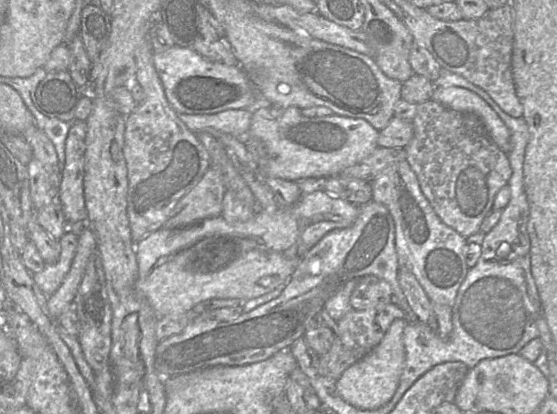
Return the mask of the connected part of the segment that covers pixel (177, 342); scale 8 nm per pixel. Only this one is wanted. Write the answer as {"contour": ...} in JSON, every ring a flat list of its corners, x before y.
{"contour":[[370,200,358,206,358,216,351,226,330,231,303,256,278,297,247,313,242,312,230,321,192,320,180,333,158,341,154,355,156,372,164,380,214,366,241,366,264,361,302,337,308,322,326,301,354,278,375,275,386,280,393,292,391,302,399,307,400,301,406,299,398,282,399,269,394,220,384,205]]}

